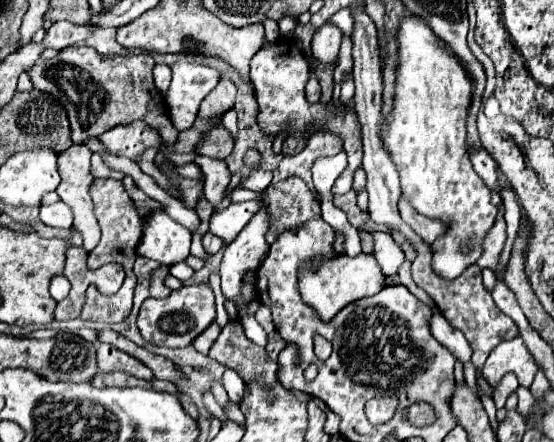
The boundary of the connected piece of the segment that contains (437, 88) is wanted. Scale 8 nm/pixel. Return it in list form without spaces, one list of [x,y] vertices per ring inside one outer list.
[[[407,16],[399,28],[399,68],[397,68],[397,90],[395,106],[385,126],[385,148],[391,154],[391,160],[397,166],[401,176],[401,190],[411,198],[411,206],[433,220],[441,220],[447,226],[447,232],[439,236],[433,244],[433,272],[445,280],[453,280],[465,272],[467,266],[475,264],[483,252],[483,236],[493,228],[497,218],[497,208],[491,204],[491,192],[477,176],[471,166],[467,152],[467,112],[471,104],[471,84],[465,76],[465,70],[451,54],[451,50],[435,38],[431,28],[423,18]]]

